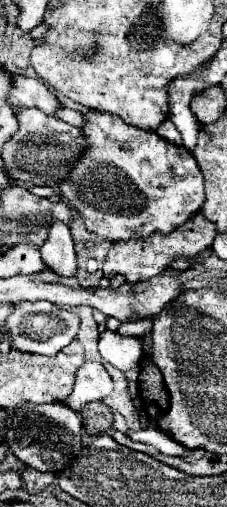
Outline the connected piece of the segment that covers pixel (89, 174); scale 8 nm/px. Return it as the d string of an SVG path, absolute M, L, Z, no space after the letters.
M88 112L88 124L82 128L84 136L88 138L90 148L84 152L82 160L72 170L70 178L60 184L60 194L78 210L84 218L88 230L96 232L102 240L130 240L130 238L144 238L154 230L162 234L172 232L174 228L182 226L190 216L200 212L206 196L204 196L204 178L194 160L194 156L184 148L176 146L156 132L140 130L128 126L118 116L108 112Z

